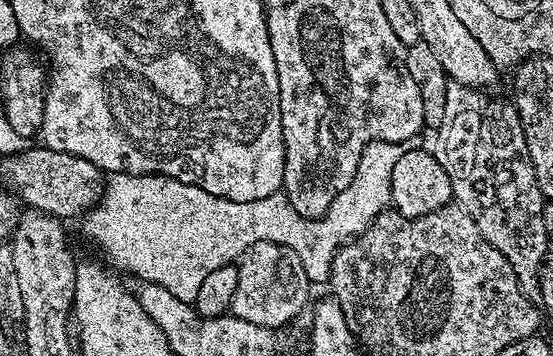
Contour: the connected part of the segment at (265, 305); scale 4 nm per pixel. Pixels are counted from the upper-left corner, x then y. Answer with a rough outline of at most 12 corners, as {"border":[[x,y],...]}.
{"border":[[258,241],[238,260],[231,314],[280,329],[309,306],[305,260]]}

